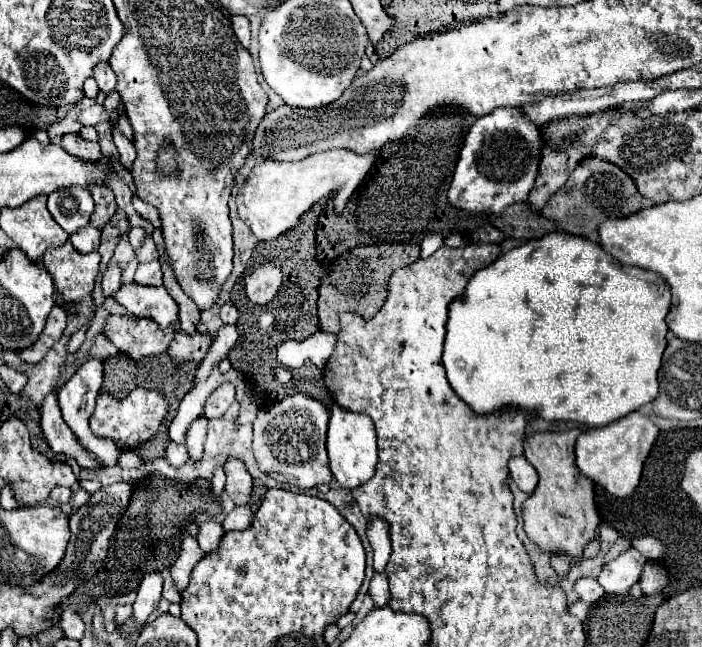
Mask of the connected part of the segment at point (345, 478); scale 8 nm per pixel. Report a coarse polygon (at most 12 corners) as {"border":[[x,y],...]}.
{"border":[[333,404],[327,431],[331,472],[343,488],[377,466],[367,414]]}

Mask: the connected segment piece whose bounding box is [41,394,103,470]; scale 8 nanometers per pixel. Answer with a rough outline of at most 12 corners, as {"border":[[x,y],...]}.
{"border":[[55,394],[41,404],[41,428],[53,452],[81,468],[103,466],[65,424]]}

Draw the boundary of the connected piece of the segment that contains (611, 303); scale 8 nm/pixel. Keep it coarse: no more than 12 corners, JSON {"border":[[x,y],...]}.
{"border":[[549,232],[449,304],[479,414],[651,404],[671,288]]}

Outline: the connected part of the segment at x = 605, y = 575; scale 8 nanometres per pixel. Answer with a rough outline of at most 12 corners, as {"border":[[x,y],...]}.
{"border":[[627,548],[603,566],[607,594],[629,596],[647,558]]}

